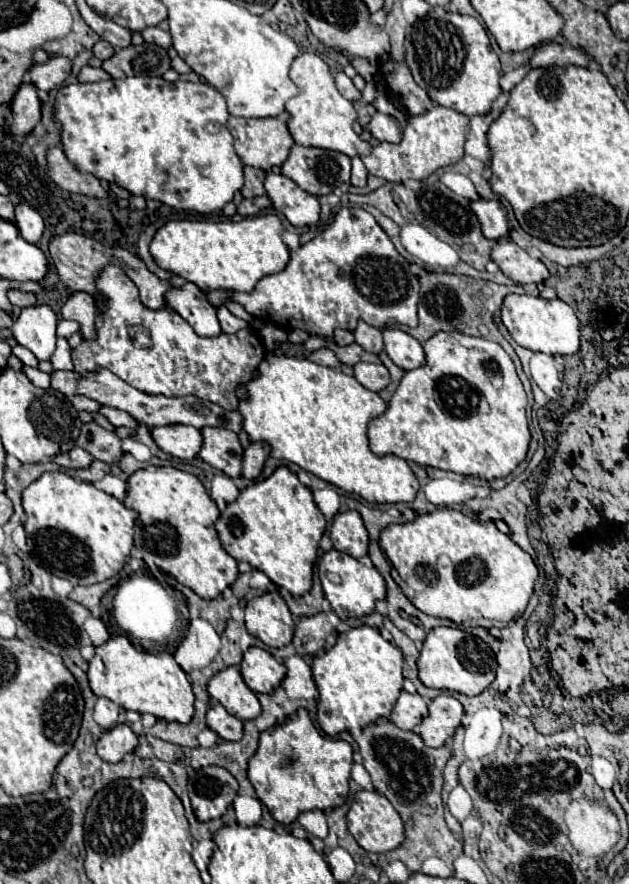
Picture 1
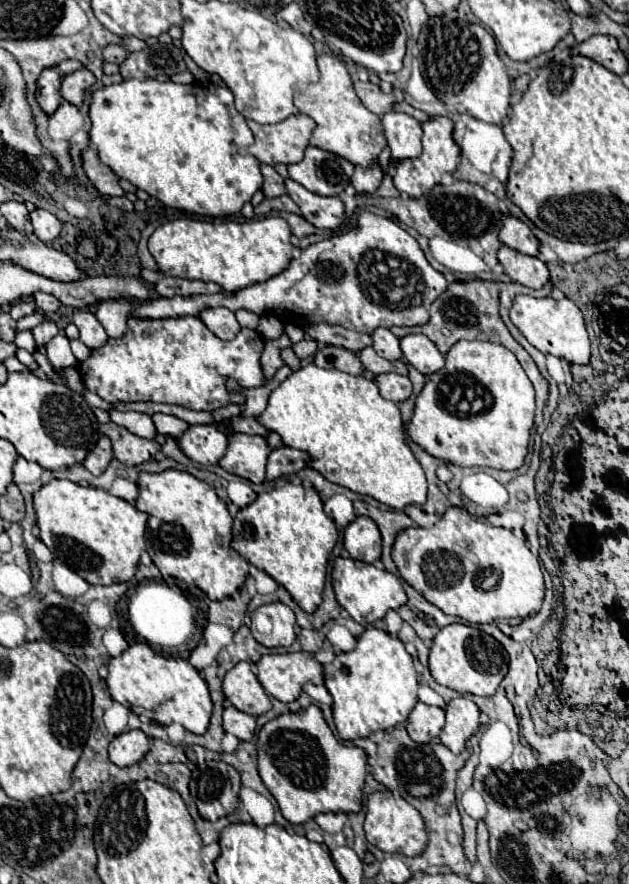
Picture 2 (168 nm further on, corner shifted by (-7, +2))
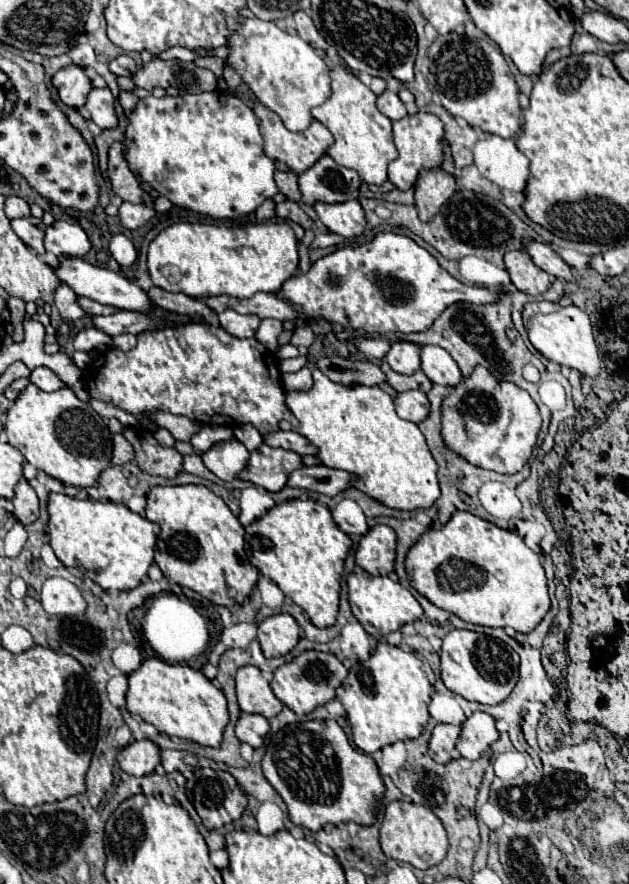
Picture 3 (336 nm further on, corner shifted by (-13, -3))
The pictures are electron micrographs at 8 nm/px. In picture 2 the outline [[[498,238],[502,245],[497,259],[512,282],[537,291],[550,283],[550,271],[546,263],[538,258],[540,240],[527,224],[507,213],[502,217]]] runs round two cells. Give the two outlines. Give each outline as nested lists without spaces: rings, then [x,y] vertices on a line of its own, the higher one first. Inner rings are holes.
[[[507,213],[502,217],[502,228],[498,231],[498,238],[502,245],[509,246],[521,254],[539,256],[540,240],[537,240],[531,228],[516,216]]]
[[[501,245],[497,252],[497,259],[512,282],[519,282],[537,291],[550,283],[550,271],[546,263],[538,257],[526,256],[509,246]]]

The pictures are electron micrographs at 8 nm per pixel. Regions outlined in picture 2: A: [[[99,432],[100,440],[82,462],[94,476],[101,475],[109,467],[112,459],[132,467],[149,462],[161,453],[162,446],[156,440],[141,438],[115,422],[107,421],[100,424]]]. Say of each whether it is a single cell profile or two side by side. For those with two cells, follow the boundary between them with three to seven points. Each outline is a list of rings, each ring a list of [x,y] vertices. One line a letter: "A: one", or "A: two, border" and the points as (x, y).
A: two, border (100, 435), (103, 434), (110, 440), (114, 458)

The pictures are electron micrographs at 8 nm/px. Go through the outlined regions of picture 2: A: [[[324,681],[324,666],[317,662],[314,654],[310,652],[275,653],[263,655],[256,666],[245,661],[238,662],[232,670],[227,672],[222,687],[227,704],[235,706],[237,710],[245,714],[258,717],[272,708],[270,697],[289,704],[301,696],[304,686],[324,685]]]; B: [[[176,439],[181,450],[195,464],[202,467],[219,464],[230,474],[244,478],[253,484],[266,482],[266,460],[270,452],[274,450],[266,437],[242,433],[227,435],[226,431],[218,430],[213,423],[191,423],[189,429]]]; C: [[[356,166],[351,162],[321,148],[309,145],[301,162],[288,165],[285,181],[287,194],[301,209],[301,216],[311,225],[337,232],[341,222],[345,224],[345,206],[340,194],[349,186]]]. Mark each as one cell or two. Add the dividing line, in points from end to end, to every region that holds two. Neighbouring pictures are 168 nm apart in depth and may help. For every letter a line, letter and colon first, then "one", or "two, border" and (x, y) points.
A: two, border (255, 666), (256, 678), (270, 696)
B: two, border (228, 435), (228, 444), (218, 461), (219, 463)
C: two, border (288, 178), (290, 177), (297, 181), (314, 193), (326, 196), (339, 196)

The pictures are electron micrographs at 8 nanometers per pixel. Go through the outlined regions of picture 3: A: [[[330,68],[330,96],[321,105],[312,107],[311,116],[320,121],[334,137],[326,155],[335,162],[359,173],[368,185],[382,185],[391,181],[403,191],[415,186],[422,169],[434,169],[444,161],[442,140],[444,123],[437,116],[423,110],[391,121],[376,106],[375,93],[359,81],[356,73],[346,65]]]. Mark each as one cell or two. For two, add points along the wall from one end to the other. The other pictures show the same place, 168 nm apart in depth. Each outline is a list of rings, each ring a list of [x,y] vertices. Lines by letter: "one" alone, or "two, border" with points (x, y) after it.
A: two, border (392, 121), (391, 138), (397, 155), (387, 166), (388, 178)

